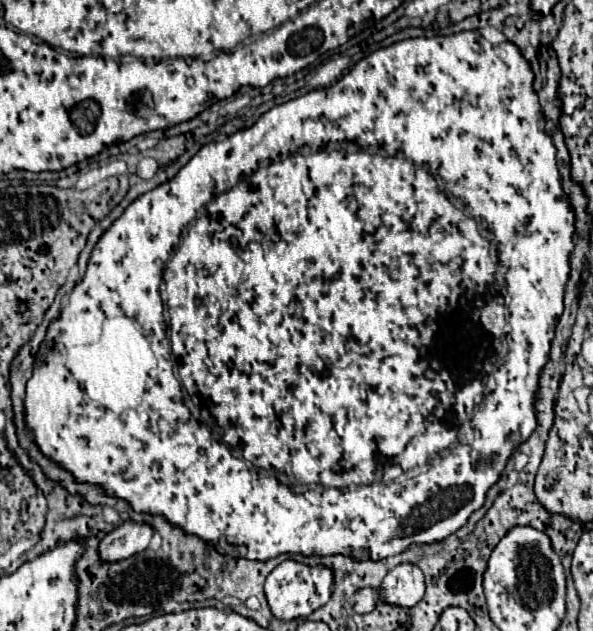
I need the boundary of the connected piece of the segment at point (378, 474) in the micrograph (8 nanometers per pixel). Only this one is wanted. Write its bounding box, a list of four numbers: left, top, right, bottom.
[24,30,576,562]

